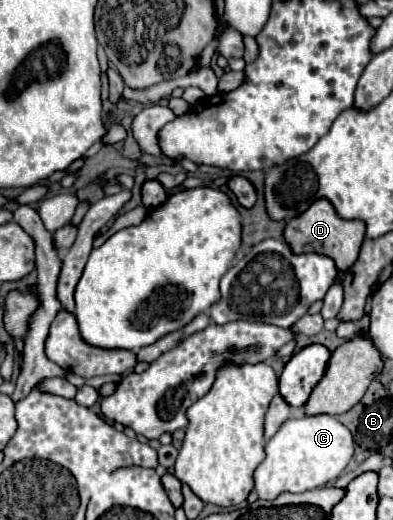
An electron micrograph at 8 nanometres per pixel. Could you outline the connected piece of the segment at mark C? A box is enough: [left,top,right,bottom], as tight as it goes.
[254,415,354,499]

